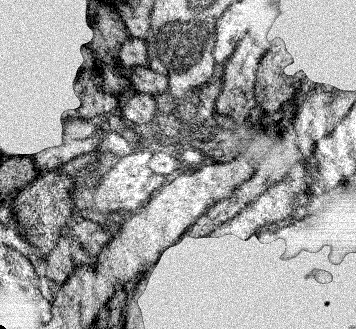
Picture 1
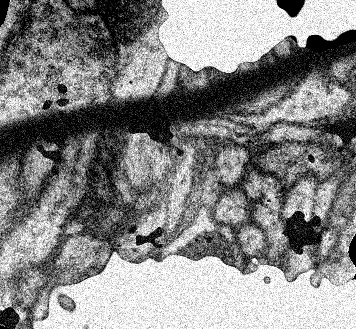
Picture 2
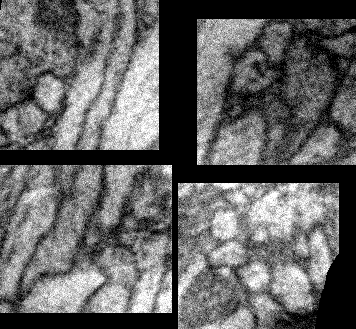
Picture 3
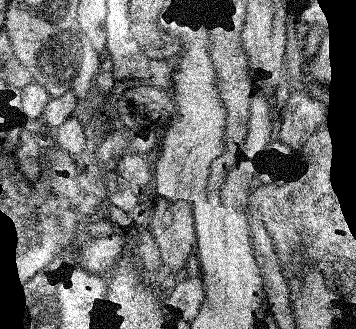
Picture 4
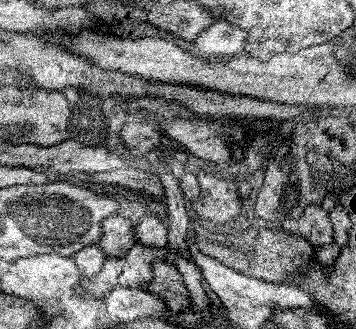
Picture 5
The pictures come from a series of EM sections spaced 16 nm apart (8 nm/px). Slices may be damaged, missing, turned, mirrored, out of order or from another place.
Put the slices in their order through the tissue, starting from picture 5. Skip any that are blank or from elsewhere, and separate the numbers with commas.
5, 2, 1, 3, 4

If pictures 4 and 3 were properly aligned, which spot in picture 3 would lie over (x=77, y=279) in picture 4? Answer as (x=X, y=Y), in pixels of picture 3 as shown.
(x=348, y=123)

